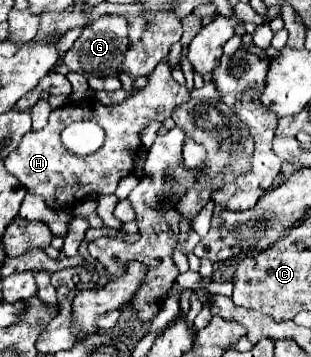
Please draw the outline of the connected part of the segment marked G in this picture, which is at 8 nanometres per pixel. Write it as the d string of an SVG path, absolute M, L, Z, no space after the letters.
M102 16L100 20L82 28L82 34L74 42L74 46L66 52L64 64L84 78L88 76L112 76L118 72L118 66L124 60L124 52L128 48L128 24L122 16Z

